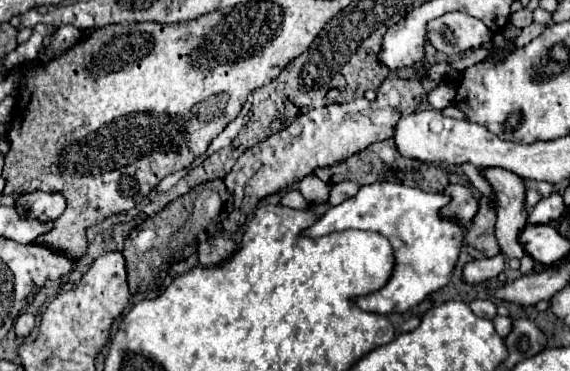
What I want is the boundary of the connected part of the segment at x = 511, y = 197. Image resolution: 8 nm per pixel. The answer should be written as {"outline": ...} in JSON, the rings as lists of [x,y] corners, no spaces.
{"outline":[[[485,169],[485,179],[493,185],[497,193],[497,225],[495,235],[505,257],[521,259],[525,255],[523,245],[519,243],[519,231],[527,225],[527,207],[525,207],[525,181],[507,169]]]}

